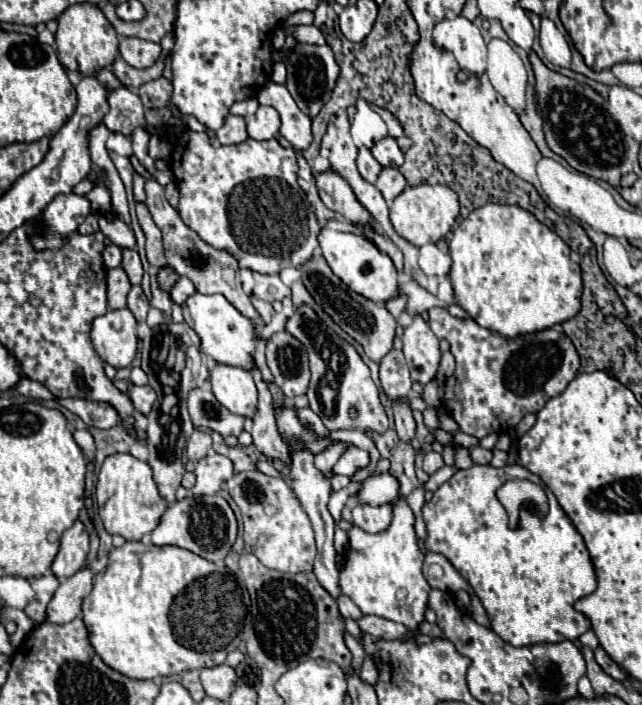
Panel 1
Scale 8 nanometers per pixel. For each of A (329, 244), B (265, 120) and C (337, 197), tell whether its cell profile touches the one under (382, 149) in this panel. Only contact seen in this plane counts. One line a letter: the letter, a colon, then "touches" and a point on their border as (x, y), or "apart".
A: apart
B: apart
C: apart

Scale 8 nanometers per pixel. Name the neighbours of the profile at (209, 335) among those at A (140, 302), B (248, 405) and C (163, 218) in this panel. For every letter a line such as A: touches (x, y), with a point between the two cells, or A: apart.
A: apart
B: touches (233, 365)
C: touches (234, 308)

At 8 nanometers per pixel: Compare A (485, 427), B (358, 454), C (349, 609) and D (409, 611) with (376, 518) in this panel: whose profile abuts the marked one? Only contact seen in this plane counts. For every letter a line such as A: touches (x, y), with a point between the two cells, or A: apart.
A: apart
B: apart
C: apart
D: touches (378, 531)

